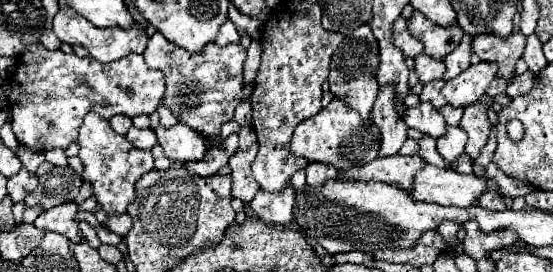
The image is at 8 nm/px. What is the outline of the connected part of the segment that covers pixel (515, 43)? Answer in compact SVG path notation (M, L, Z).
M521 31L511 33L511 37L501 39L501 37L473 37L473 51L479 55L483 61L491 61L499 65L501 77L511 79L515 71L515 63L521 59L525 49L525 35Z

